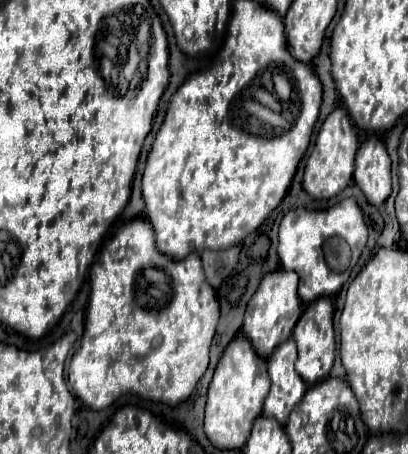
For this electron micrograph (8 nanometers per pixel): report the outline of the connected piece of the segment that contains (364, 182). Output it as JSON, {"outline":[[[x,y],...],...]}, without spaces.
{"outline":[[[377,136],[367,138],[357,150],[353,180],[363,190],[369,204],[381,206],[389,198],[391,160],[385,150],[385,144]]]}

